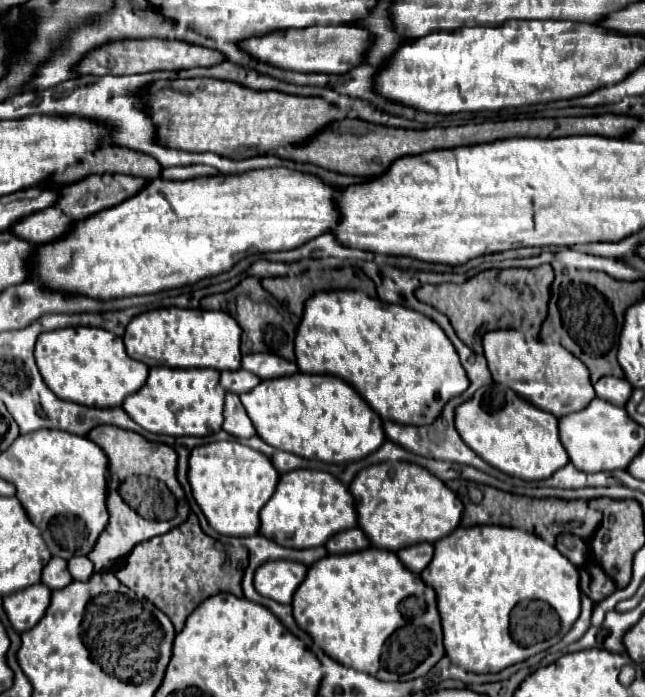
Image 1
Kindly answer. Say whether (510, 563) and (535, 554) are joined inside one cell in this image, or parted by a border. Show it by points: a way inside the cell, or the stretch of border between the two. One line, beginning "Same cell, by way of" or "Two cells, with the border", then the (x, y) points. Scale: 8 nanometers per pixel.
Same cell, by way of (523, 562)

